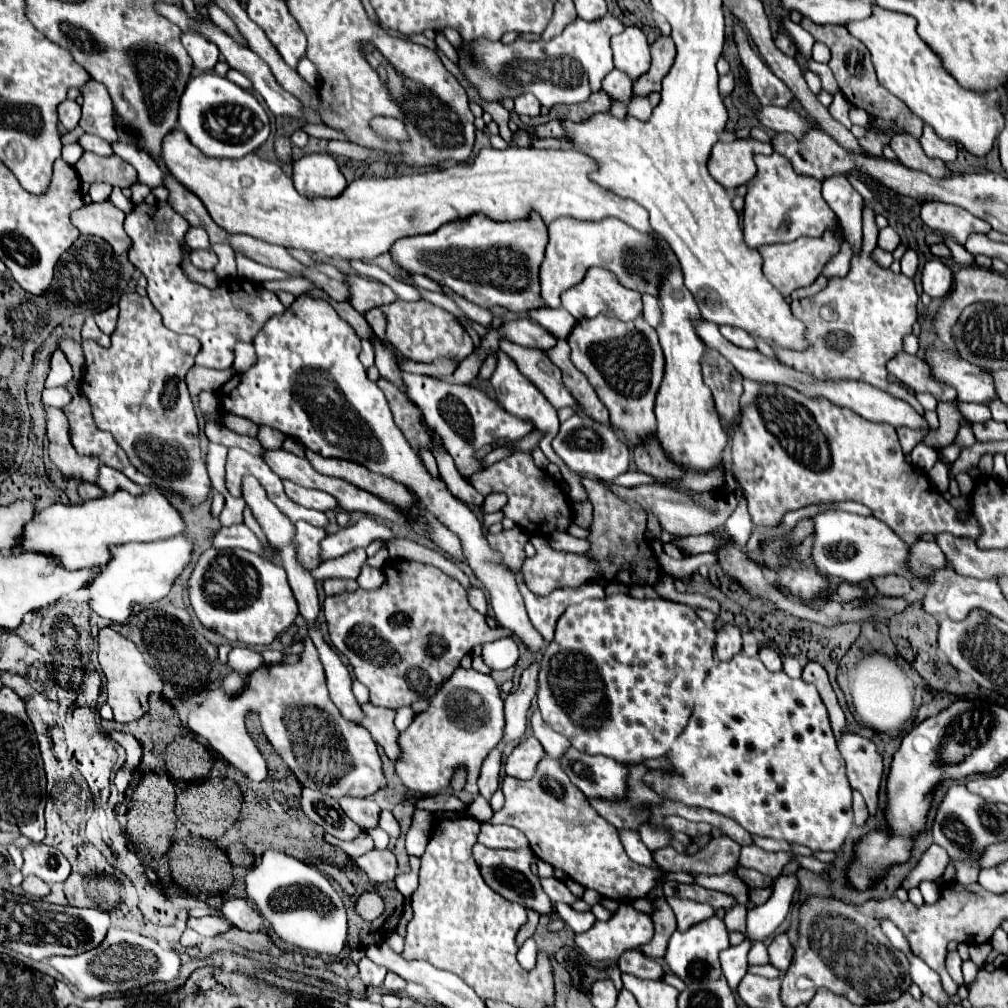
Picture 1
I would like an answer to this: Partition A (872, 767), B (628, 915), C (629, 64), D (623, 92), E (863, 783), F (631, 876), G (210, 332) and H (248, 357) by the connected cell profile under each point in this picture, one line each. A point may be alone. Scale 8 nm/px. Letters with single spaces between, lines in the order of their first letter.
A E
B
C
D
F
G
H

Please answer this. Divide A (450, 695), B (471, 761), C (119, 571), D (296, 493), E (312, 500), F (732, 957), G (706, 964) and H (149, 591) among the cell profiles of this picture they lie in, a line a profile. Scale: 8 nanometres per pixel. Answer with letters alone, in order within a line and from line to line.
A B
C H
D E
F
G

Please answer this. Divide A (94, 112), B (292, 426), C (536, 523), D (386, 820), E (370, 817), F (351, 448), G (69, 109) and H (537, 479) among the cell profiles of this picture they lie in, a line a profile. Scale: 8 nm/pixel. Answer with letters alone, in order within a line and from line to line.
A
B F
C H
D
E
G

